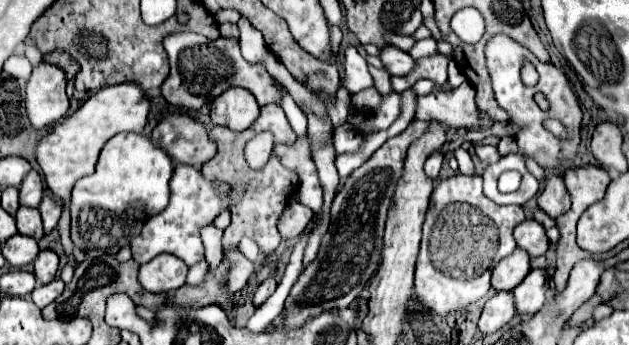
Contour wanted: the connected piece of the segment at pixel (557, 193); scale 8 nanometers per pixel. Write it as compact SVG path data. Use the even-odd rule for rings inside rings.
M552 175L546 179L546 187L538 197L538 205L542 211L546 211L552 219L566 213L570 209L570 195L564 187L562 177Z

